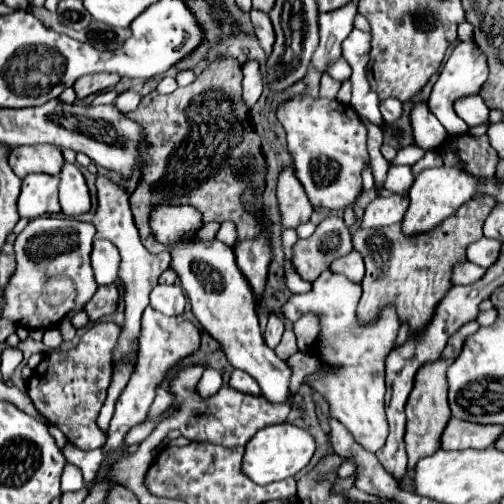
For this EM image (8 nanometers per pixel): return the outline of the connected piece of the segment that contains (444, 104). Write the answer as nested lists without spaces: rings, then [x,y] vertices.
[[[460,42],[450,58],[444,62],[442,70],[440,70],[440,76],[432,88],[432,94],[430,94],[430,110],[436,114],[436,118],[440,120],[441,124],[445,127],[448,134],[458,135],[467,133],[469,130],[468,125],[456,116],[454,112],[454,100],[458,100],[460,96],[468,96],[468,94],[476,94],[480,90],[480,86],[486,82],[488,78],[488,66],[486,66],[486,58],[484,54],[480,54],[480,50],[476,50],[474,42]]]

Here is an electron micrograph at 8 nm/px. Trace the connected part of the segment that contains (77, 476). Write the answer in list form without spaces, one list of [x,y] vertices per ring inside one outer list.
[[[66,464],[60,482],[62,482],[62,492],[68,492],[68,490],[80,490],[80,488],[84,486],[80,468],[74,466],[74,464]]]

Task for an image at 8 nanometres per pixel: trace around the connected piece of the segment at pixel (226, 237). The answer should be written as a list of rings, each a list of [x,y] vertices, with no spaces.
[[[224,222],[216,234],[216,240],[232,246],[236,242],[236,226],[232,222]]]

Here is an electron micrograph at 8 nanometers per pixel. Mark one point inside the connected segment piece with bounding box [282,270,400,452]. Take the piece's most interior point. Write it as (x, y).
(355, 392)

